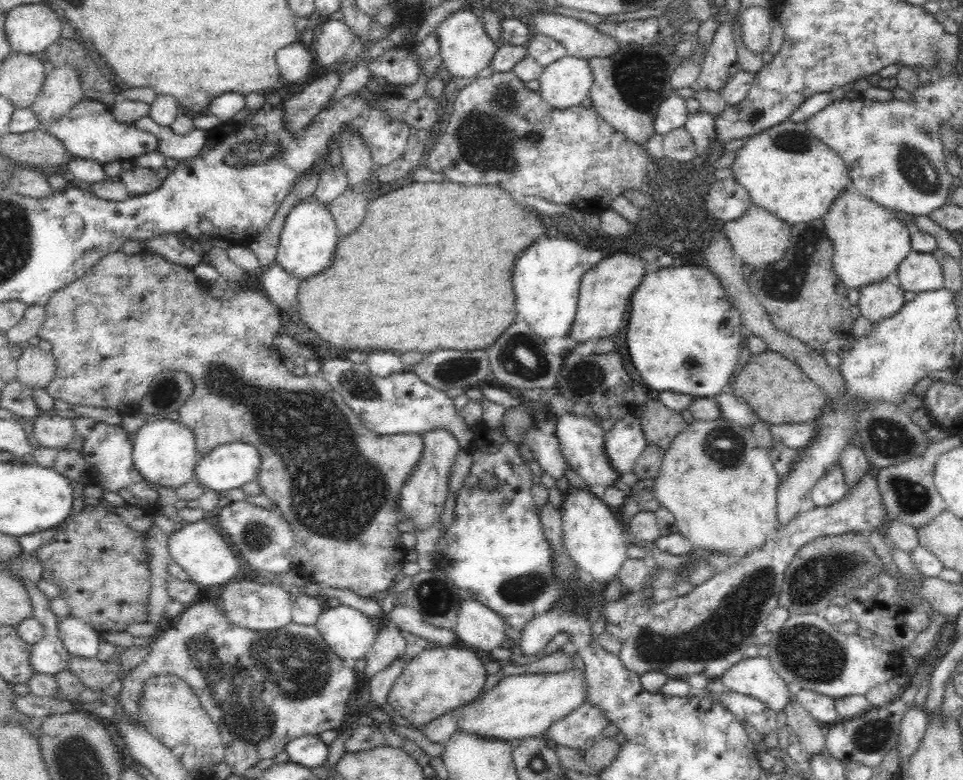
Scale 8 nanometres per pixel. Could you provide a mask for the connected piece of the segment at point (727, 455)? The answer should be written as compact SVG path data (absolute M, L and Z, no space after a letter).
M713 418L695 420L674 436L663 456L663 464L654 480L653 494L658 503L676 519L677 533L690 541L693 548L723 552L734 560L746 556L777 532L777 487L780 479L770 456L740 423Z

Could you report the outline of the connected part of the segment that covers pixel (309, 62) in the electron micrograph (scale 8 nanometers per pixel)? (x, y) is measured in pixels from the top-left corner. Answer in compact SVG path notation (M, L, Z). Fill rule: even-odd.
M301 40L278 50L275 62L280 71L281 83L294 83L312 76L314 54Z

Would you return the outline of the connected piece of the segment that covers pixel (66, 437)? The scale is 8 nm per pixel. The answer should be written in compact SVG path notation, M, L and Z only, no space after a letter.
M41 415L32 420L28 428L36 446L64 449L74 438L74 425L69 418Z

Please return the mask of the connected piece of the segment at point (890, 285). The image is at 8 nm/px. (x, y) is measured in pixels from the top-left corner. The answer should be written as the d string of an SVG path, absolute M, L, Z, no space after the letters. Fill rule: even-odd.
M884 278L878 282L870 282L860 286L857 305L861 315L870 322L880 322L890 318L904 306L905 290L893 278Z

